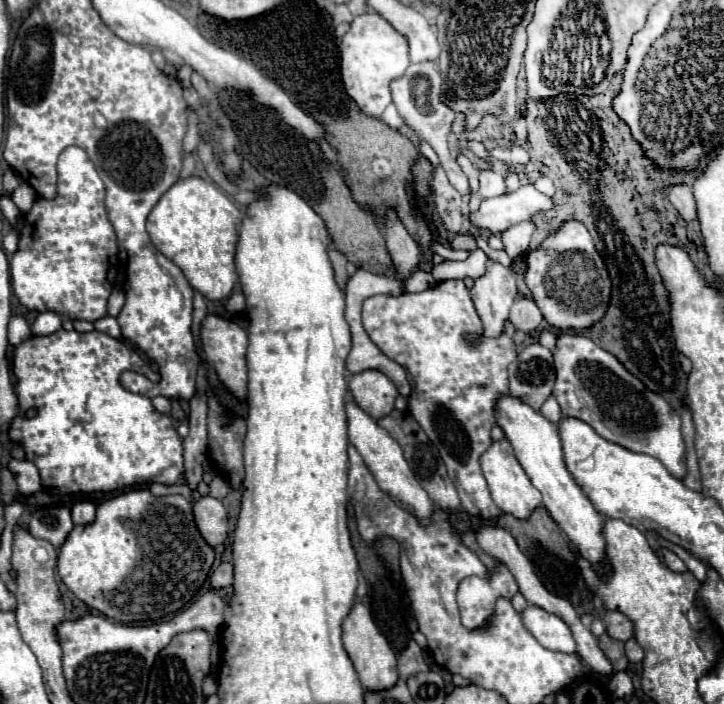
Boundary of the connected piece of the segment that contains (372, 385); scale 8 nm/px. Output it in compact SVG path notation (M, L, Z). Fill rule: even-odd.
M363 371L349 379L349 391L355 403L373 419L381 419L393 411L397 387L381 371Z

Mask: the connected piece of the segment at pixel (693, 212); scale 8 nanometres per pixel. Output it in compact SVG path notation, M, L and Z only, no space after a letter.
M685 183L669 185L663 189L663 193L677 207L677 211L683 215L683 219L693 221L697 217L697 209L695 209L695 201L693 201L693 193L691 193L689 185L685 185Z

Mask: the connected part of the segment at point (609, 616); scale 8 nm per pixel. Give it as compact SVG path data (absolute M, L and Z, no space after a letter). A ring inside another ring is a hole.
M607 611L603 617L603 623L607 627L607 635L619 641L627 641L633 637L633 623L619 611Z

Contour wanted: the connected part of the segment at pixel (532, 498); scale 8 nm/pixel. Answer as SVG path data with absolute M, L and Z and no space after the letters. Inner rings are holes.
M507 439L495 441L481 457L481 471L483 477L489 485L491 491L491 499L495 501L495 505L509 515L515 515L517 519L527 519L537 507L541 507L541 491L533 487L533 483L529 481L527 473L523 471L523 467L519 465L519 461L513 455L511 443Z

